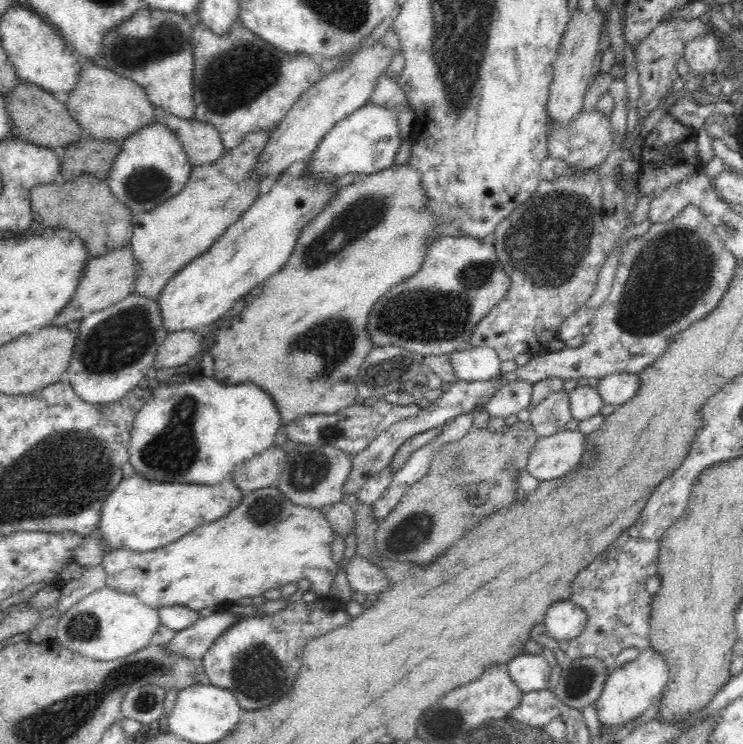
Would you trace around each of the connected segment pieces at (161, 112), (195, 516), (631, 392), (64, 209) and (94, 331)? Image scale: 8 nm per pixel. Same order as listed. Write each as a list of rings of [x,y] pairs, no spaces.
[[[155,107],[154,114],[156,121],[170,128],[179,138],[194,167],[213,163],[225,155],[227,149],[214,125],[198,122],[195,118],[184,120],[160,107]]]
[[[138,474],[122,478],[104,500],[100,510],[98,533],[107,550],[126,549],[148,552],[175,542],[199,524],[226,516],[242,500],[244,492],[228,476],[214,486],[200,484],[162,484],[150,482]]]
[[[611,374],[599,379],[596,390],[604,405],[616,408],[635,396],[638,384],[640,381],[637,374]]]
[[[82,173],[71,181],[61,180],[36,185],[30,193],[33,221],[30,234],[47,228],[62,228],[84,240],[89,257],[104,255],[130,244],[133,235],[133,211],[111,191],[105,179]]]
[[[129,295],[113,306],[92,312],[81,319],[79,324],[68,368],[62,374],[61,380],[66,380],[74,389],[75,394],[89,404],[114,403],[137,387],[138,382],[152,368],[152,360],[158,346],[168,336],[162,325],[162,315],[158,311],[156,298],[151,300],[136,295]]]

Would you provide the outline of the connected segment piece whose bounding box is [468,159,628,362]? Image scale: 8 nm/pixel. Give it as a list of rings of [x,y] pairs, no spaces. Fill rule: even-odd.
[[[606,159],[591,169],[569,166],[567,173],[555,181],[541,179],[529,200],[500,220],[489,241],[494,245],[496,261],[502,265],[511,284],[503,300],[478,322],[469,346],[486,345],[494,349],[500,362],[511,361],[522,353],[536,355],[559,335],[564,319],[584,307],[595,291],[603,264],[616,247],[624,228],[628,227],[626,194],[614,179],[619,164],[618,160]]]

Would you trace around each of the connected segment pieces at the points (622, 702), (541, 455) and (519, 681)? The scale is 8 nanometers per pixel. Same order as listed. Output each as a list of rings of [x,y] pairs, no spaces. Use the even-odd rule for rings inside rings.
[[[649,644],[640,650],[636,658],[611,668],[597,700],[598,718],[605,728],[616,728],[625,724],[628,718],[642,714],[654,702],[659,702],[669,677],[665,658]]]
[[[578,429],[539,437],[528,454],[526,473],[540,482],[574,472],[582,460],[582,440],[584,435]]]
[[[516,655],[506,664],[508,675],[523,693],[545,689],[550,680],[550,666],[544,655]]]

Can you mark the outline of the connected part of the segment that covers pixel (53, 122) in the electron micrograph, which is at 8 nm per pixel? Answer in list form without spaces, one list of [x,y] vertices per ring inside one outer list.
[[[20,83],[4,97],[11,122],[18,128],[18,136],[23,141],[54,150],[58,146],[66,148],[70,143],[75,143],[86,136],[83,128],[69,113],[67,106],[52,93],[43,91],[34,84]]]

